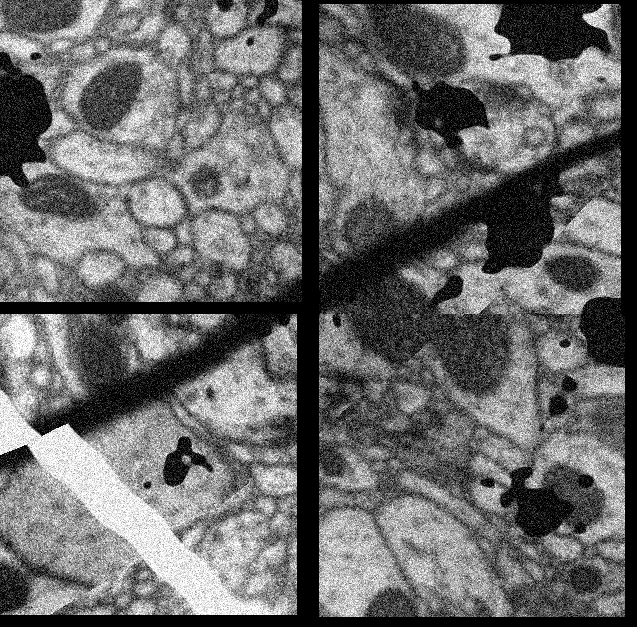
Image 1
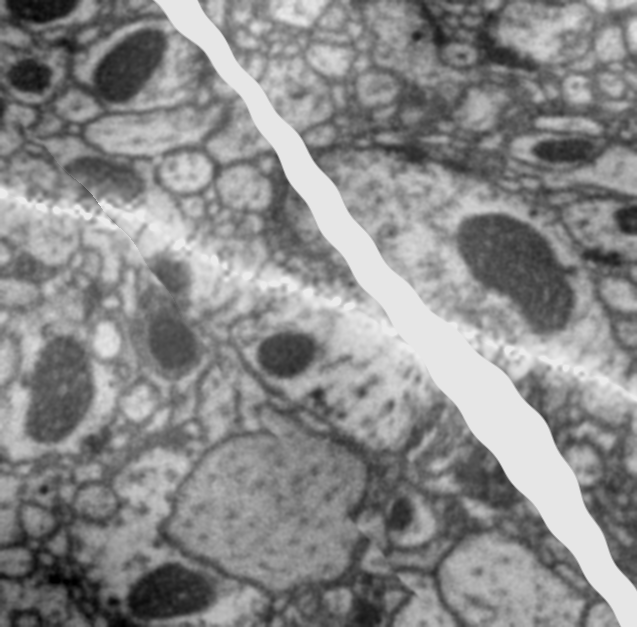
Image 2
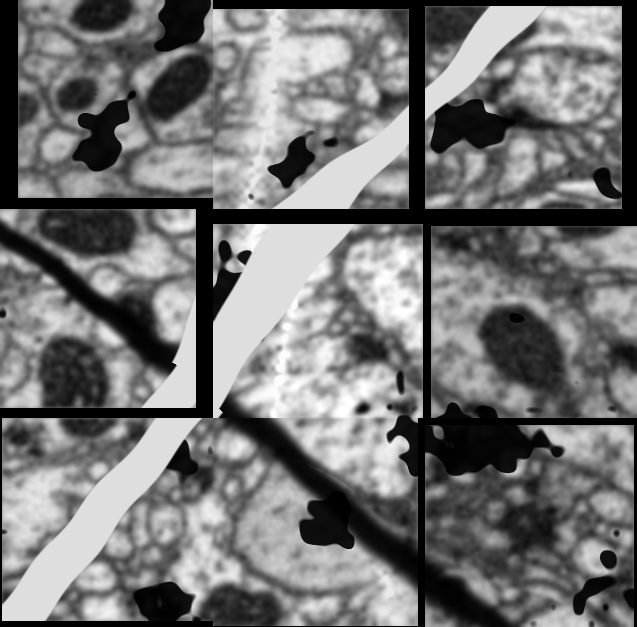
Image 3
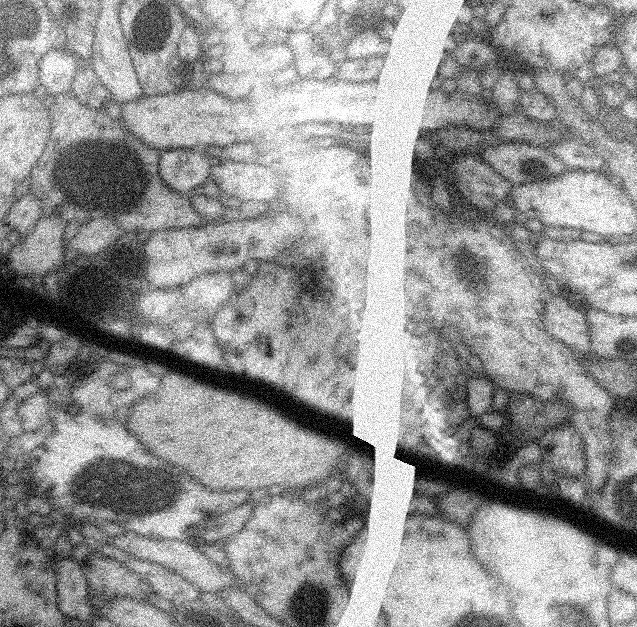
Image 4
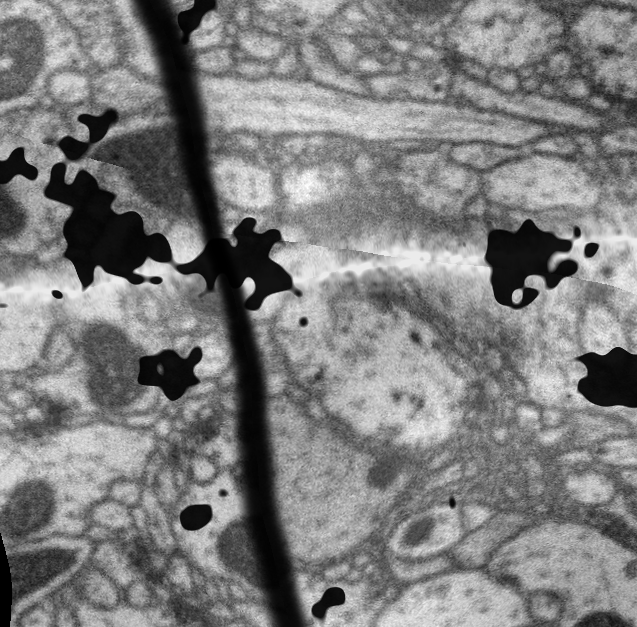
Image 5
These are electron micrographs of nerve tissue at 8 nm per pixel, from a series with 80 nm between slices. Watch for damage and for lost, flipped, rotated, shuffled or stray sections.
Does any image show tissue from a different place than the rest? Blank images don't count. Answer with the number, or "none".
none

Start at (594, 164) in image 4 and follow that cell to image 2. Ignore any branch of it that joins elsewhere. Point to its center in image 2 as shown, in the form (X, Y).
(587, 124)

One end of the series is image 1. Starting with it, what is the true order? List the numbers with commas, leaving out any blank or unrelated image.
1, 2, 3, 4, 5

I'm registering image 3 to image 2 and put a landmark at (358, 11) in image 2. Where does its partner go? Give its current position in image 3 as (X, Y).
(356, 70)

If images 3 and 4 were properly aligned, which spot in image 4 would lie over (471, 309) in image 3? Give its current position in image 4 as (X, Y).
(427, 233)

